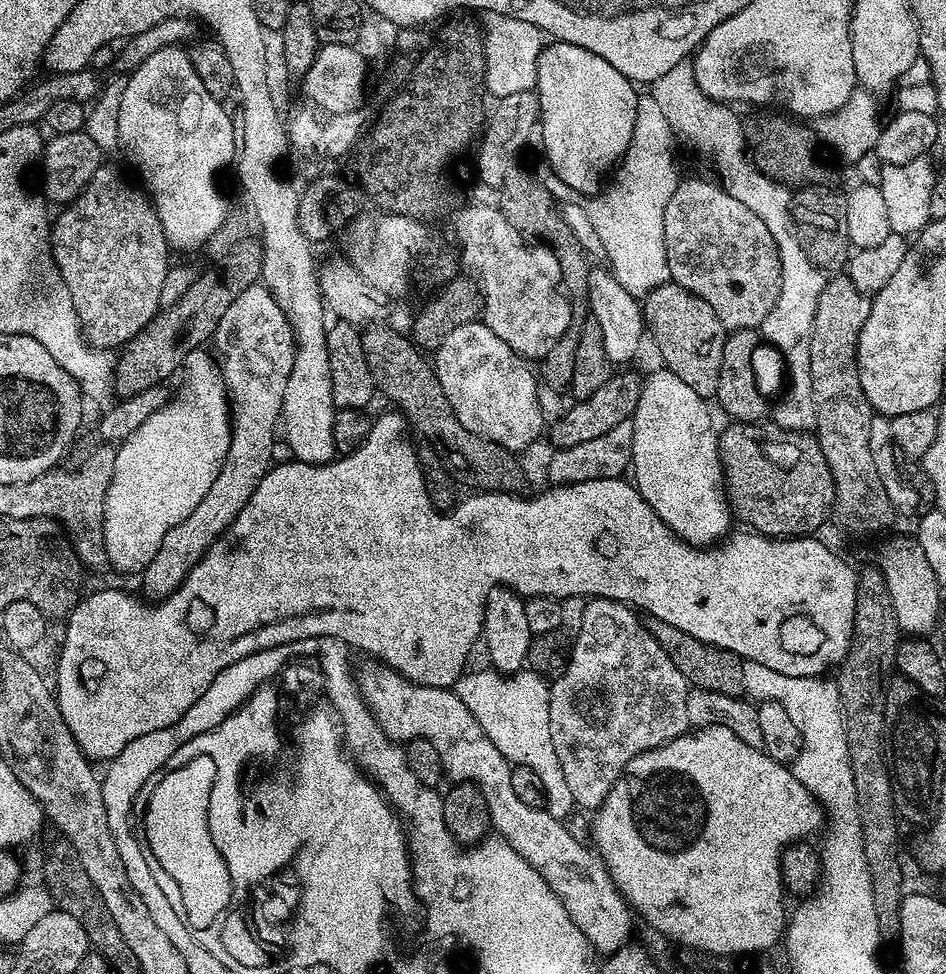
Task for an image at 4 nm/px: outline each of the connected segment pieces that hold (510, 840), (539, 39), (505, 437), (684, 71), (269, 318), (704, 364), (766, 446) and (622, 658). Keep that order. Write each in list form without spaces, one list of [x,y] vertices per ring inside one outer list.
[[[368,662],[361,672],[359,669],[358,687],[372,717],[388,737],[397,742],[430,742],[438,750],[440,765],[449,781],[478,785],[482,798],[486,798],[495,835],[534,866],[546,886],[566,906],[566,914],[570,914],[574,926],[586,934],[593,950],[607,958],[633,939],[633,909],[617,890],[608,869],[584,849],[583,842],[572,836],[564,822],[544,808],[531,808],[519,800],[510,787],[512,764],[494,746],[452,688],[412,684],[383,662]]]
[[[488,12],[482,18],[484,53],[486,70],[484,85],[487,93],[495,99],[510,97],[524,90],[534,90],[537,80],[537,59],[544,45],[544,36],[540,28],[509,15]]]
[[[483,322],[458,326],[451,331],[434,352],[434,358],[438,382],[442,382],[442,390],[446,390],[458,422],[466,430],[474,430],[474,434],[490,438],[490,442],[498,442],[498,446],[517,454],[542,436],[546,420],[544,424],[540,392],[536,389],[537,373],[533,369],[532,373],[528,369],[529,361],[510,350]]]
[[[691,63],[673,66],[666,74],[662,74],[662,78],[650,85],[650,95],[658,101],[662,114],[666,114],[666,122],[670,122],[673,133],[679,139],[681,136],[686,143],[693,144],[712,163],[720,187],[730,194],[730,198],[738,198],[746,210],[754,210],[774,238],[780,259],[780,293],[774,310],[770,310],[770,314],[766,314],[760,323],[758,331],[761,337],[765,341],[774,338],[774,342],[776,336],[784,338],[782,344],[788,342],[786,346],[806,340],[806,334],[812,334],[814,310],[818,310],[818,298],[822,294],[826,276],[821,268],[810,262],[810,258],[806,258],[806,250],[802,250],[800,239],[794,235],[793,193],[784,184],[762,175],[756,169],[744,142],[741,117],[736,117],[737,109],[706,96],[696,85]]]
[[[257,282],[239,294],[226,310],[226,314],[222,316],[222,320],[218,322],[214,335],[215,344],[220,379],[224,382],[224,391],[230,405],[232,422],[230,446],[218,470],[218,478],[214,478],[210,490],[206,490],[206,498],[202,498],[198,506],[194,506],[194,511],[190,513],[190,518],[186,518],[186,522],[178,522],[178,526],[166,530],[166,538],[162,538],[162,546],[158,546],[158,554],[154,554],[152,561],[144,568],[142,579],[144,579],[145,593],[143,592],[143,595],[148,598],[163,598],[170,595],[188,577],[189,570],[205,556],[208,547],[228,531],[228,527],[234,522],[242,506],[246,506],[246,502],[254,494],[258,482],[262,482],[262,478],[274,464],[272,443],[278,440],[282,394],[286,394],[286,382],[290,379],[290,370],[294,370],[296,339],[286,314],[272,297],[271,290],[265,288],[263,283]]]
[[[671,282],[650,290],[650,294],[643,297],[642,307],[647,335],[656,343],[656,348],[664,359],[661,360],[663,367],[669,372],[678,374],[680,383],[690,386],[694,394],[705,398],[715,397],[718,390],[718,374],[722,370],[722,350],[726,330],[722,322],[718,322],[718,314],[714,314],[714,309],[706,302],[702,302],[702,298],[690,294],[690,290]]]
[[[728,422],[719,433],[720,461],[724,467],[724,491],[732,515],[741,525],[769,538],[799,538],[816,534],[832,516],[836,491],[834,474],[822,454],[822,446],[811,431],[792,431],[773,422],[742,424]]]
[[[589,599],[584,605],[582,630],[575,632],[574,639],[571,641],[570,655],[568,663],[564,665],[564,673],[555,677],[550,684],[550,737],[551,741],[554,742],[555,753],[558,754],[558,761],[562,766],[562,774],[566,774],[566,786],[570,786],[573,805],[577,809],[589,808],[589,810],[595,810],[599,808],[601,802],[610,794],[614,782],[624,775],[629,762],[634,757],[643,752],[648,752],[651,748],[662,746],[674,738],[683,736],[690,728],[688,715],[686,714],[686,698],[690,691],[690,685],[678,670],[678,666],[674,666],[674,662],[670,662],[666,650],[662,650],[662,646],[658,646],[656,639],[649,634],[647,623],[643,619],[639,620],[639,618],[641,619],[629,605],[620,604],[617,600]]]

